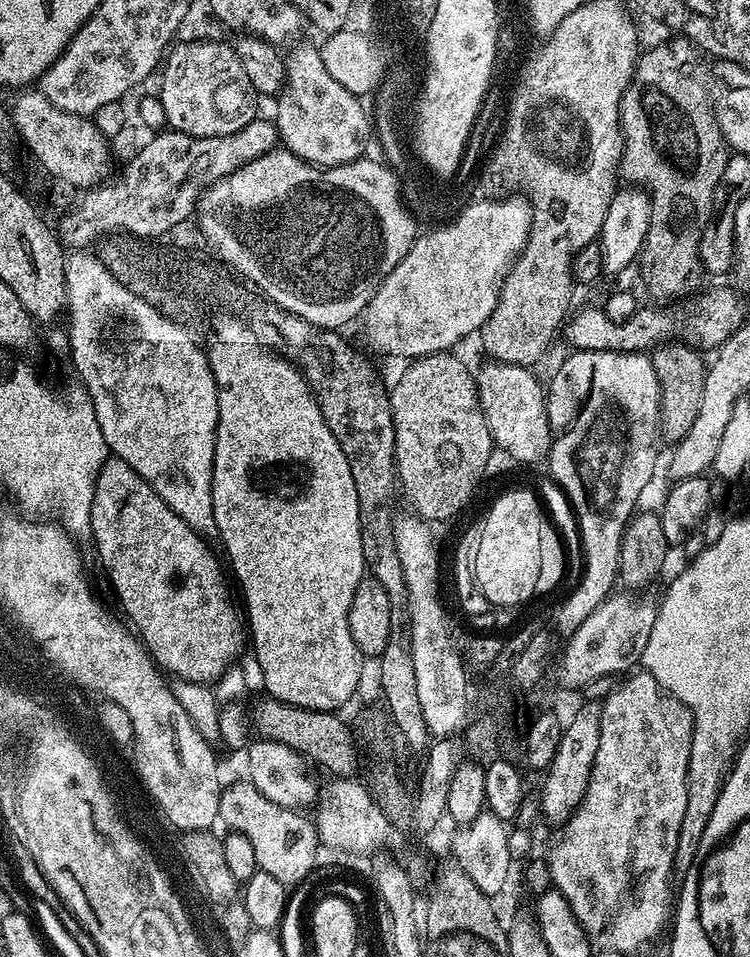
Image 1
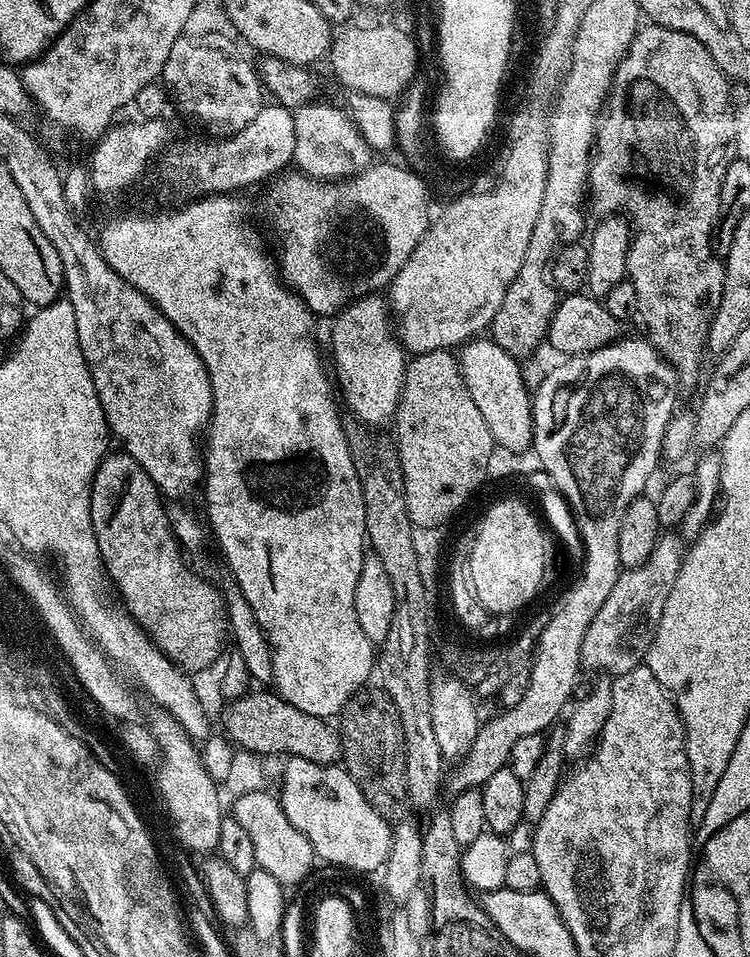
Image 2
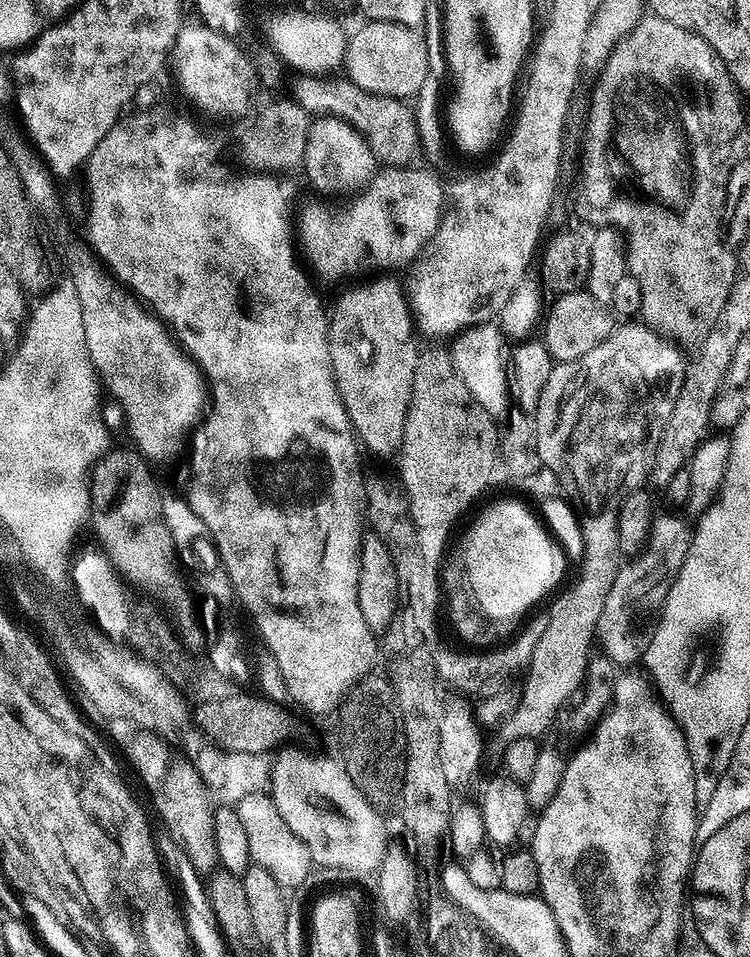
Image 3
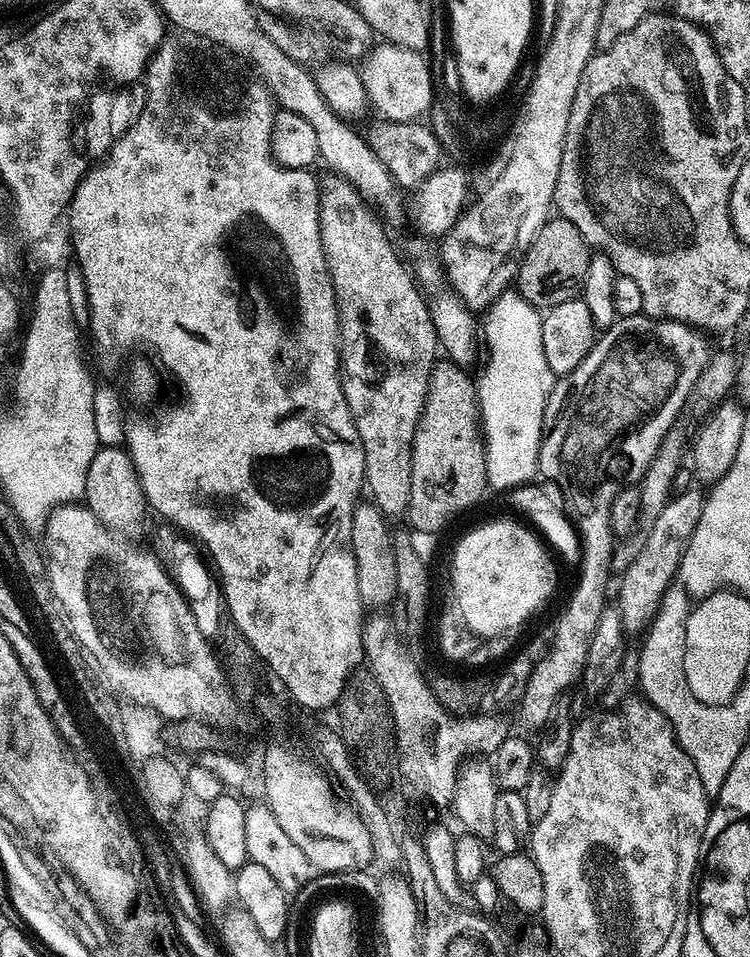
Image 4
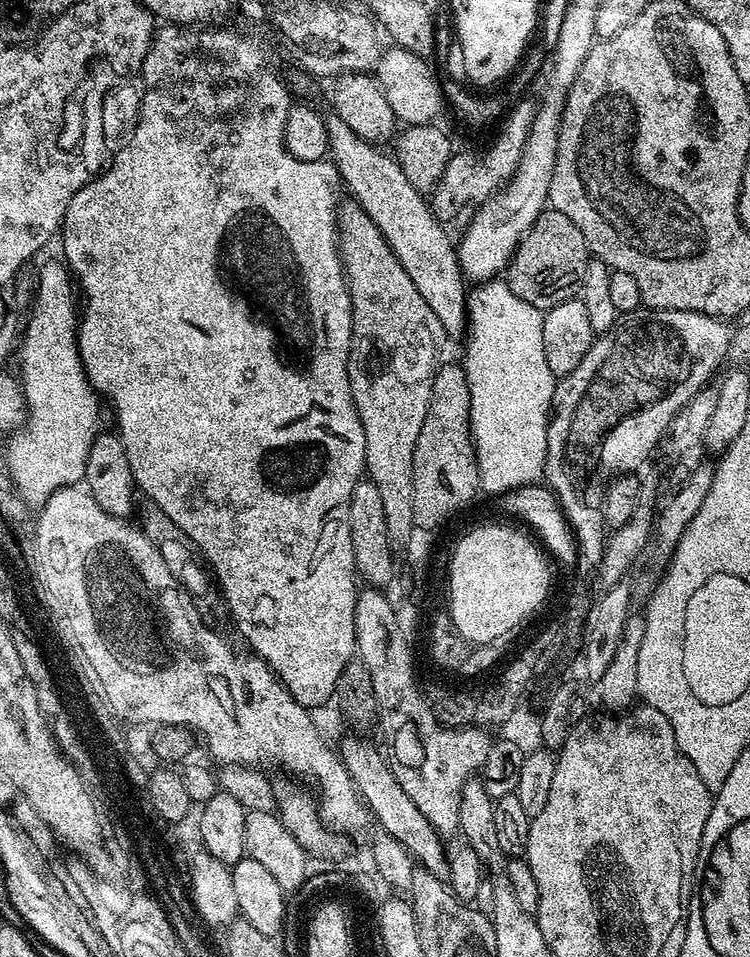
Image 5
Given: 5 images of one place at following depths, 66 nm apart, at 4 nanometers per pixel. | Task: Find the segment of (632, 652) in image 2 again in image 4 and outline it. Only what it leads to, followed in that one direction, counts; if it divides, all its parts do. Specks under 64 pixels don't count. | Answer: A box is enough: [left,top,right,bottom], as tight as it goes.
[619,486,705,633]

